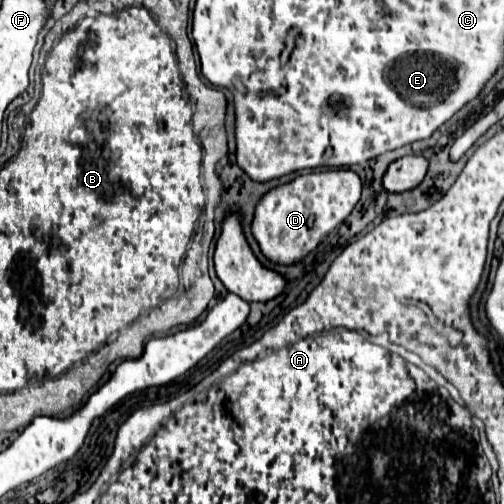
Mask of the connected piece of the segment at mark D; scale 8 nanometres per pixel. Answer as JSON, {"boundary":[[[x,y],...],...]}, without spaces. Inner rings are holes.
{"boundary":[[[321,170],[297,176],[293,182],[267,192],[255,210],[253,236],[267,260],[283,266],[303,262],[321,240],[341,224],[361,198],[361,180],[351,170]]]}

